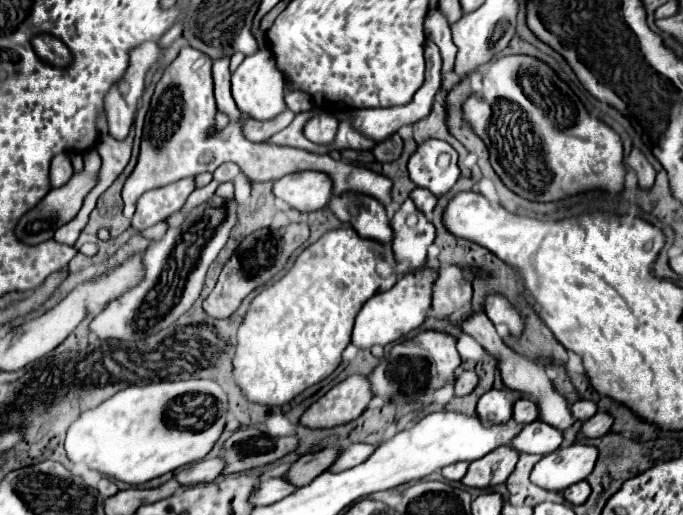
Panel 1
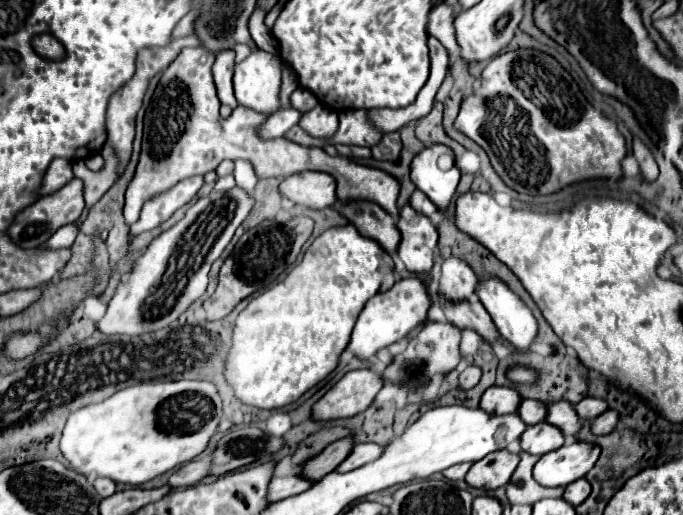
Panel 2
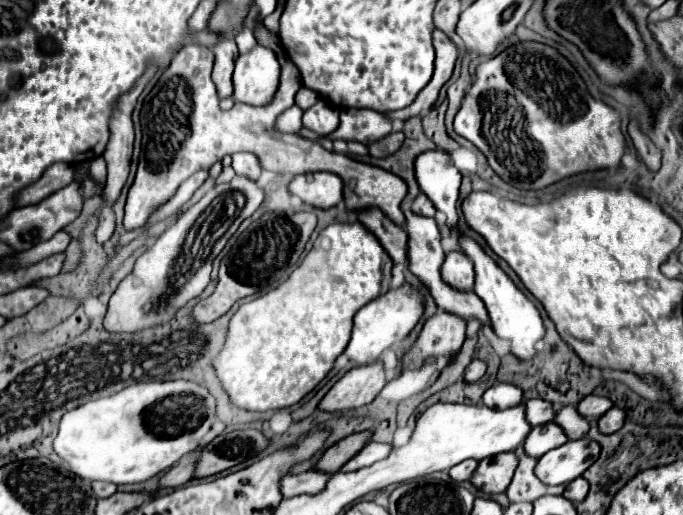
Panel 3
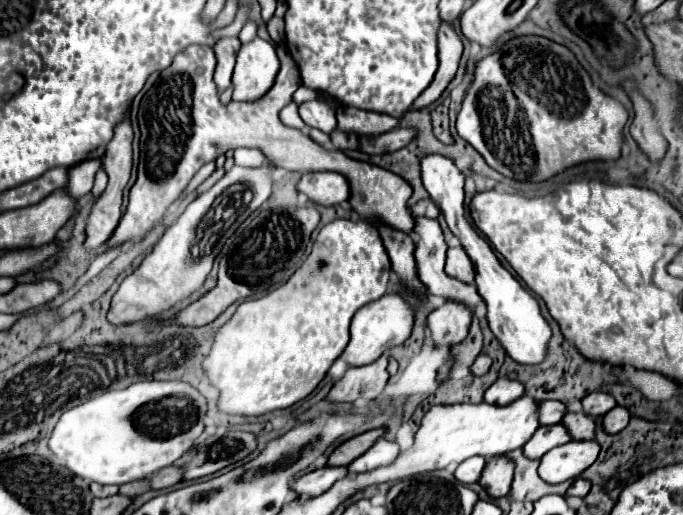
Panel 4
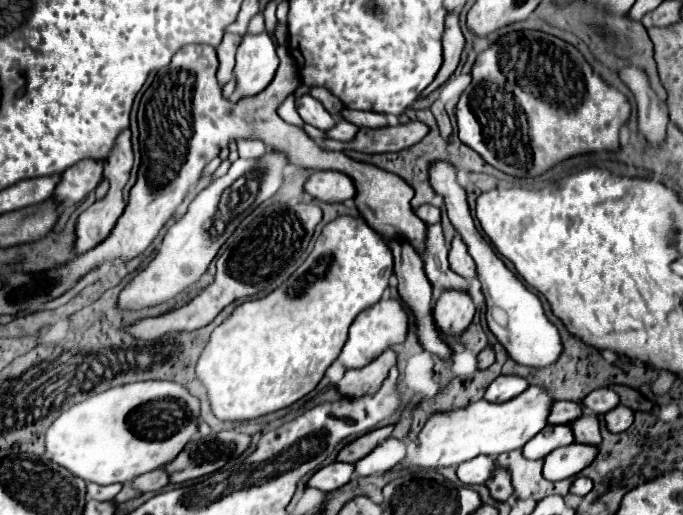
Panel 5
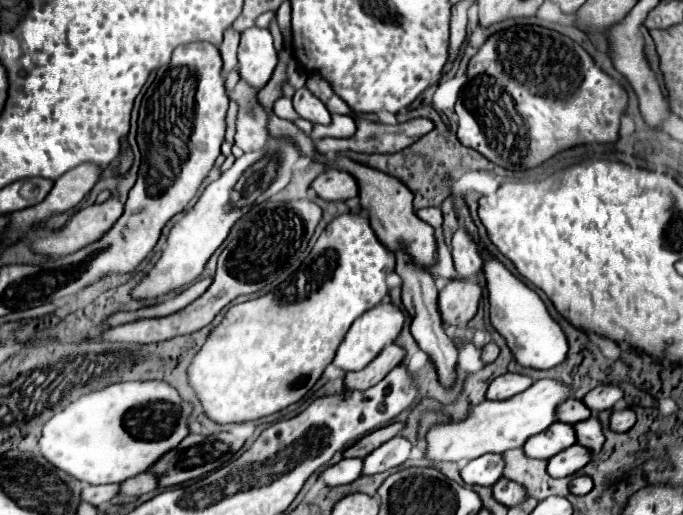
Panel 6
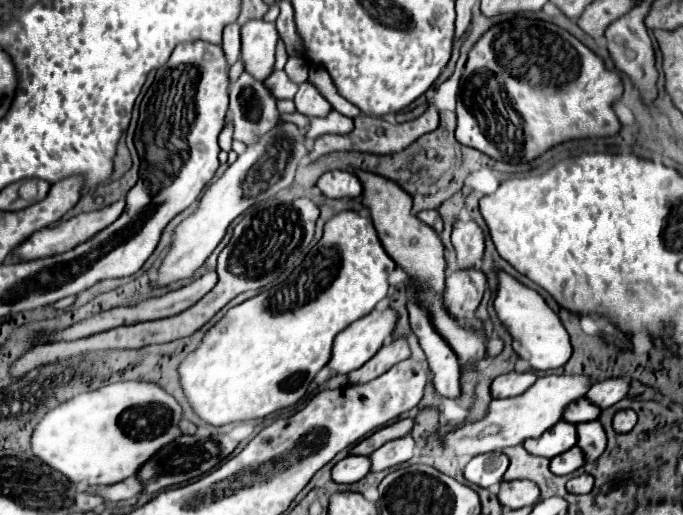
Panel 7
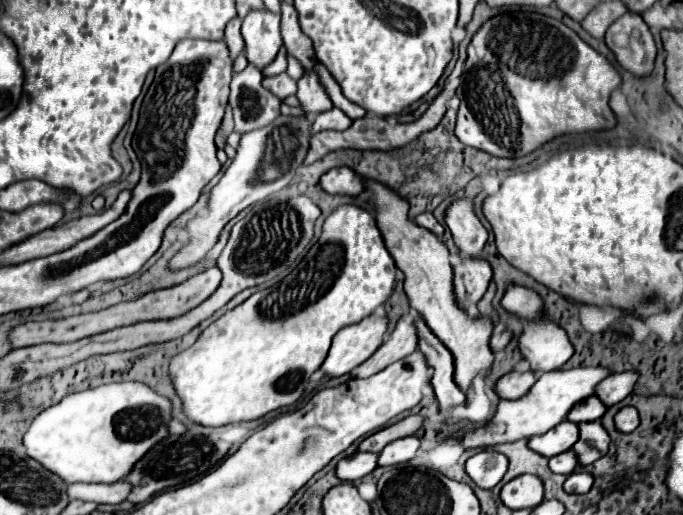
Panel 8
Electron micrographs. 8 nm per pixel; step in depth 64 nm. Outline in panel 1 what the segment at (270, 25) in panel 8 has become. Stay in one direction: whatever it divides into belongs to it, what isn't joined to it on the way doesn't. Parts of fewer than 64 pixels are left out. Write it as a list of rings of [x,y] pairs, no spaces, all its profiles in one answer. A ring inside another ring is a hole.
[[[258,50],[256,54],[242,60],[238,70],[232,74],[232,96],[242,114],[252,116],[254,120],[274,120],[286,110],[284,104],[284,78],[278,72],[274,58],[268,50]]]

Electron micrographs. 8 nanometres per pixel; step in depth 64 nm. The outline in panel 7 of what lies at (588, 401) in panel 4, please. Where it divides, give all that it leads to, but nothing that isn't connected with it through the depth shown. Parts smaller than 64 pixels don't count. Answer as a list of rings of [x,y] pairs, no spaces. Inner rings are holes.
[[[610,378],[604,382],[596,382],[586,398],[600,410],[604,410],[620,402],[626,394],[628,394],[628,382],[624,378]]]

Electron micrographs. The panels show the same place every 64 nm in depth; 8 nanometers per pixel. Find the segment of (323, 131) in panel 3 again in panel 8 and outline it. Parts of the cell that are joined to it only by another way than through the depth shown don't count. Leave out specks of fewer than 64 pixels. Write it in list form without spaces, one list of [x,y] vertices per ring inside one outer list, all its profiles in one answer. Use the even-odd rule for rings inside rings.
[[[306,72],[300,80],[298,80],[298,94],[296,94],[300,106],[304,112],[308,112],[310,116],[316,116],[320,112],[326,112],[332,108],[332,102],[328,98],[328,94],[324,92],[324,86],[320,84],[318,76],[314,72]]]

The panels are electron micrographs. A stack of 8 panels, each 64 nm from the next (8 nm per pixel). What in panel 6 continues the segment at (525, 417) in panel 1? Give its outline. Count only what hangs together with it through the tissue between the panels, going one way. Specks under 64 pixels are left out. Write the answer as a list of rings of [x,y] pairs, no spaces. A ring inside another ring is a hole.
[[[574,398],[566,400],[556,410],[556,420],[566,422],[566,424],[576,424],[578,420],[586,420],[590,416],[592,416],[592,412],[586,408],[586,404],[582,400],[574,400]]]

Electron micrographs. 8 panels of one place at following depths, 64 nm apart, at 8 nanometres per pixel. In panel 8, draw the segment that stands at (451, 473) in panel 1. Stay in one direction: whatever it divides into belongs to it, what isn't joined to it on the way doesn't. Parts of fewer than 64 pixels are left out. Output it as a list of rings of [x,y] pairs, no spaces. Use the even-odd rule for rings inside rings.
[[[482,450],[466,460],[466,474],[480,488],[494,488],[508,470],[508,458],[494,450]]]

